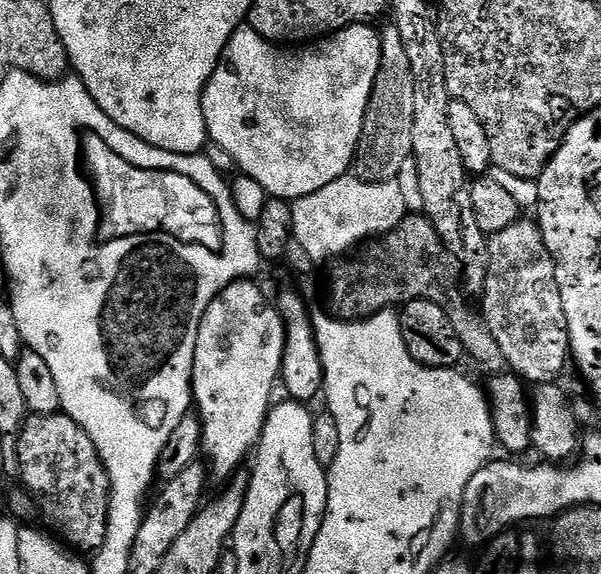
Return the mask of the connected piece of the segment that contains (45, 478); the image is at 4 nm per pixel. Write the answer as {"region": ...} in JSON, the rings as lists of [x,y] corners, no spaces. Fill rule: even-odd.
{"region":[[[65,412],[40,413],[26,418],[26,426],[16,439],[18,461],[22,464],[22,481],[29,492],[39,498],[46,497],[50,504],[50,517],[55,521],[61,538],[75,550],[95,553],[107,538],[107,519],[110,514],[110,475],[106,464],[91,437]]]}

